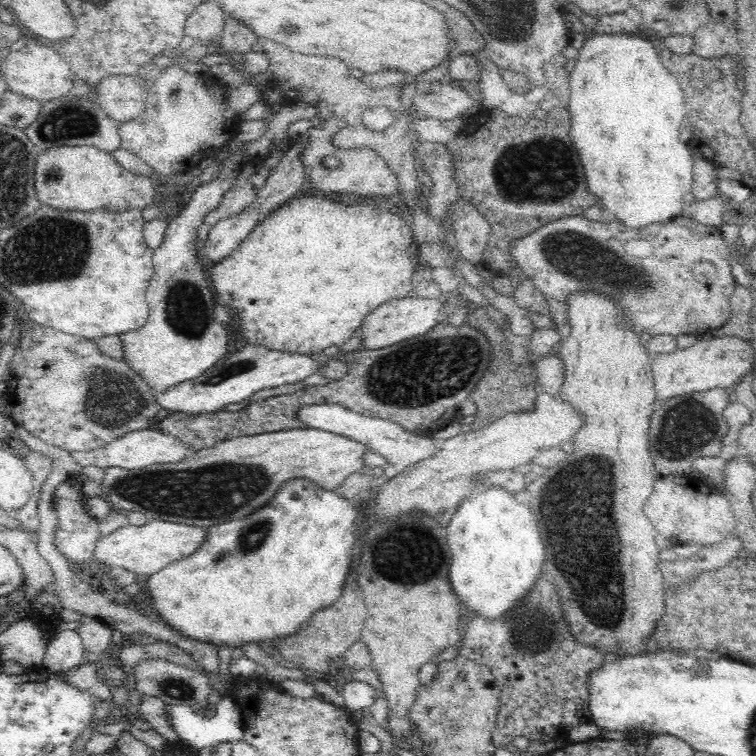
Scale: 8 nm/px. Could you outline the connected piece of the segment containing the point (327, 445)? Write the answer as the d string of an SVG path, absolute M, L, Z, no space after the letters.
M308 427L232 438L218 446L194 451L190 456L174 463L153 464L135 471L120 467L107 468L102 482L102 497L108 501L112 510L141 512L146 516L148 511L158 512L164 521L206 528L248 516L257 508L268 504L281 484L293 478L302 477L324 489L334 491L348 476L364 468L364 454L368 451L364 444L356 440L327 430Z

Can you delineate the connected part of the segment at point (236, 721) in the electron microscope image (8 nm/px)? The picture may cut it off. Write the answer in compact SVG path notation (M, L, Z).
M229 694L221 697L221 702L211 711L194 712L193 708L187 705L166 705L166 713L168 713L168 720L178 733L181 743L189 744L194 749L217 745L221 742L235 743L242 741L243 728L245 727L245 720L242 717L242 710L238 708L238 701L234 700L233 696Z

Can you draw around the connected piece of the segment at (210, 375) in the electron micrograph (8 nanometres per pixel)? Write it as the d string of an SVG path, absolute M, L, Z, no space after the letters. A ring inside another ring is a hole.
M246 346L242 352L236 352L233 357L226 359L222 366L216 364L212 370L192 380L180 382L166 392L156 392L156 401L161 408L182 412L185 416L215 413L222 411L227 404L242 402L264 388L302 382L304 378L317 374L324 361L324 356L318 360L306 353L270 350L265 346Z

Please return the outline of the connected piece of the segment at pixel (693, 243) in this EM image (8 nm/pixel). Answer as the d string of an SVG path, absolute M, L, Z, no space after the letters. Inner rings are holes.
M684 214L676 220L650 224L646 228L627 228L620 220L600 222L587 220L584 215L564 216L538 228L538 231L528 236L513 240L509 251L521 272L525 273L545 296L566 303L573 292L596 291L596 294L608 296L616 303L622 304L620 307L626 317L622 323L630 325L632 331L639 335L648 332L653 337L668 333L676 337L679 334L706 333L713 328L722 328L730 318L730 299L737 283L732 275L730 251L721 228L705 226ZM634 240L640 240L640 250L652 250L649 256L638 258L634 254L628 254L626 246L630 242L634 244ZM702 260L709 260L716 267L717 275L711 283L696 281L692 277L692 266Z

